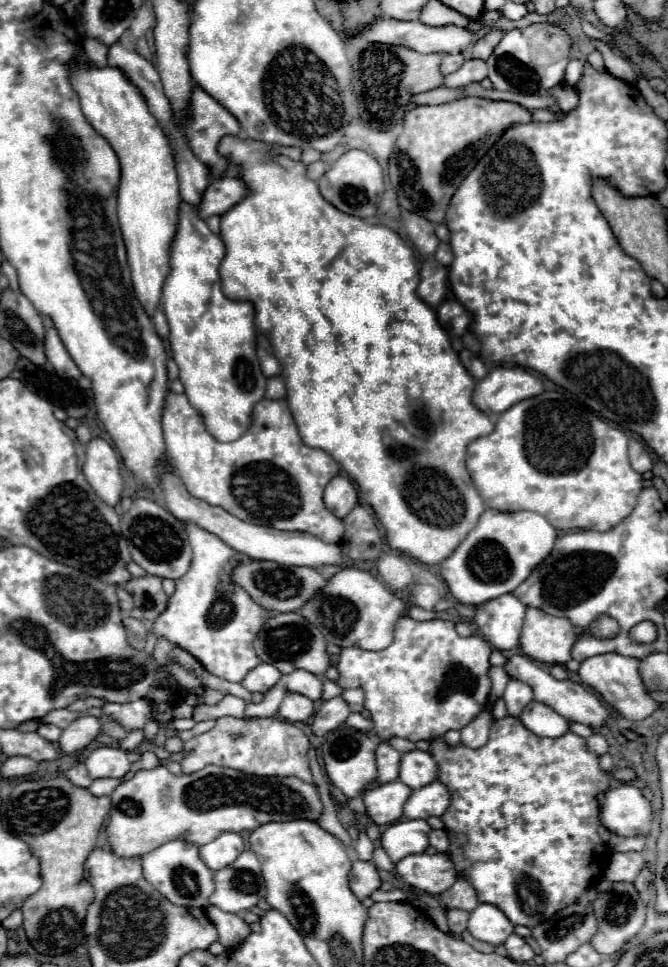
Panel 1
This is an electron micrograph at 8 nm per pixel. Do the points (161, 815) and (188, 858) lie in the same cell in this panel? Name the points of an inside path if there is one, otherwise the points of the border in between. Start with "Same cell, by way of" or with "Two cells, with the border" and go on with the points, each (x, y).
Two cells, with the border (142, 858), (146, 853), (160, 847), (161, 844), (168, 843), (168, 841), (173, 841), (174, 839), (187, 840), (188, 843), (195, 844), (199, 848)

